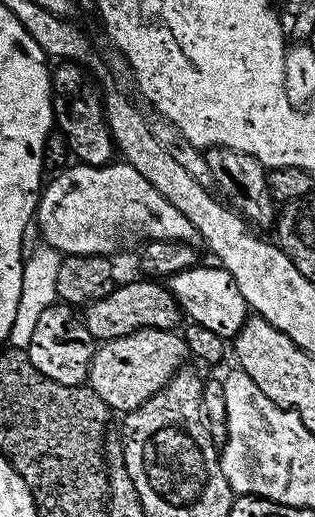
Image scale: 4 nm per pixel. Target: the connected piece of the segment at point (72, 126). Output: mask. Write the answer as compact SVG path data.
M59 62L51 68L51 114L54 127L67 139L70 155L80 164L97 166L116 159L117 149L103 113L103 98L98 83L87 77L88 69L74 62Z

